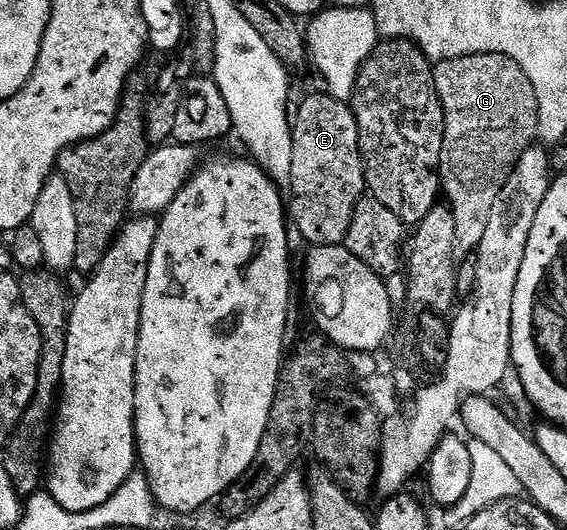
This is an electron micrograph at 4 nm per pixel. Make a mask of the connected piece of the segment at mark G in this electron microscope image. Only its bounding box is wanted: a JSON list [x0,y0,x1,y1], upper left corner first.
[434,53,538,259]

